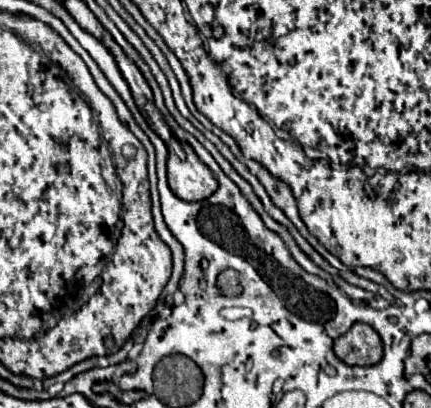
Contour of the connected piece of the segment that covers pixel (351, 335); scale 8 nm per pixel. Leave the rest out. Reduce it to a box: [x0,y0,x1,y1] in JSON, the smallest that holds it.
[335,322,383,366]

